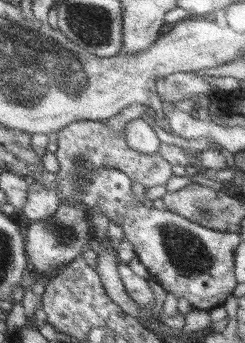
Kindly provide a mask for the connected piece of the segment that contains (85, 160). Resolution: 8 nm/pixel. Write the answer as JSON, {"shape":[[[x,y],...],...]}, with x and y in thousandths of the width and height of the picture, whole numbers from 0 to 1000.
{"shape":[[[302,353],[261,376],[245,376],[229,388],[220,458],[237,469],[237,499],[220,504],[229,539],[212,551],[237,563],[245,598],[220,615],[220,627],[204,627],[196,638],[131,644],[106,662],[106,685],[98,685],[106,755],[122,784],[139,784],[147,796],[204,790],[212,802],[229,802],[220,784],[237,773],[278,773],[286,761],[318,755],[351,732],[359,703],[384,691],[367,615],[351,609],[327,574],[327,551],[335,539],[351,539],[376,504],[416,493],[506,504],[539,528],[539,539],[580,539],[596,557],[612,545],[678,539],[678,528],[702,510],[694,499],[702,481],[686,481],[645,446],[563,446],[555,434],[531,434],[506,405],[506,376],[490,382],[449,376],[433,370],[433,359],[400,359],[400,353]]]}

